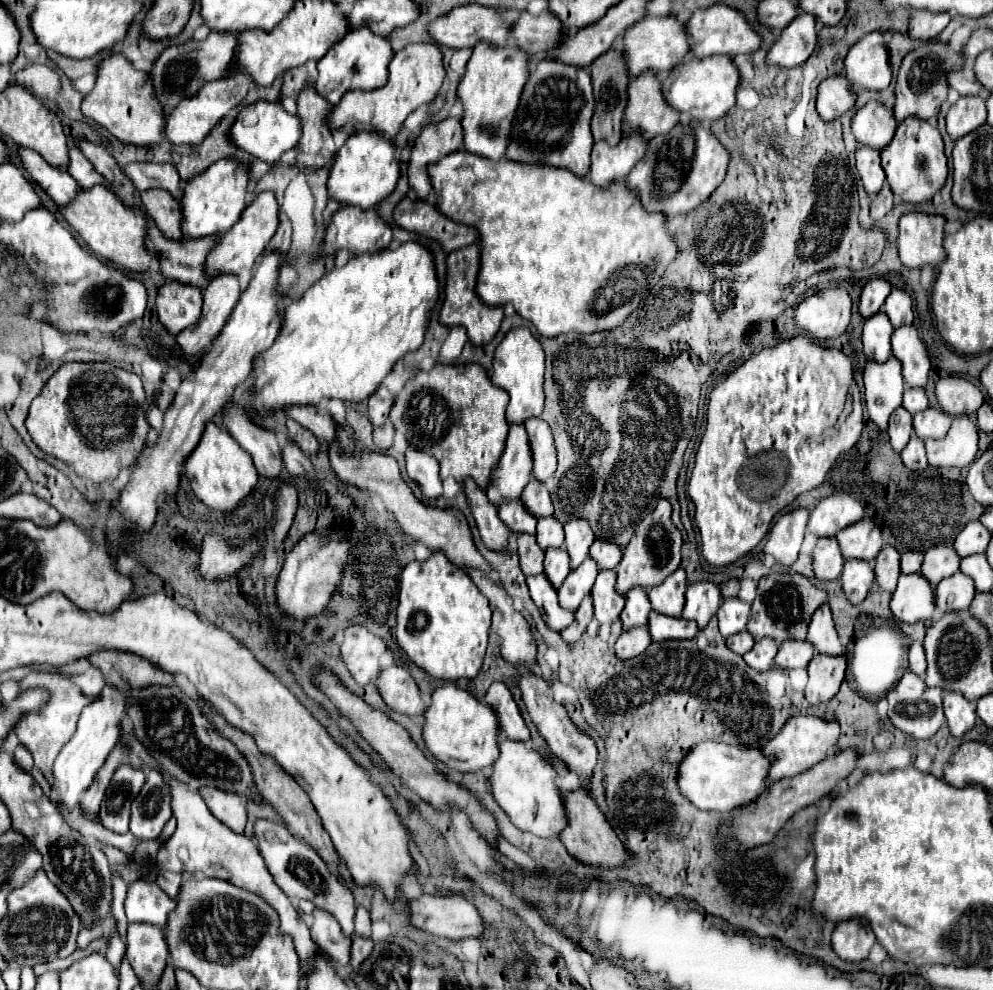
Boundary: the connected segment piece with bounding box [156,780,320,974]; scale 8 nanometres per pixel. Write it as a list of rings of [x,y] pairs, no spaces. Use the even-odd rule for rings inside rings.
[[[170,780],[170,784],[172,784],[172,812],[178,820],[178,828],[172,834],[172,838],[166,842],[166,846],[158,852],[158,860],[156,860],[158,866],[162,870],[172,870],[172,872],[188,870],[188,872],[202,872],[204,876],[226,878],[240,888],[248,888],[250,892],[264,896],[280,914],[280,930],[294,938],[294,946],[300,956],[300,966],[302,966],[302,974],[304,974],[306,960],[320,948],[310,938],[310,930],[298,918],[298,912],[292,906],[290,898],[284,896],[284,892],[272,880],[272,874],[266,870],[266,864],[264,864],[262,854],[258,852],[258,846],[244,834],[236,834],[228,826],[224,826],[220,820],[216,820],[212,816],[212,812],[206,808],[200,794],[194,794],[188,786],[180,784],[176,780]]]

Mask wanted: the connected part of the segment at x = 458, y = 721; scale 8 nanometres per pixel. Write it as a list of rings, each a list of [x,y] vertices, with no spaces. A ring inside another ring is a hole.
[[[446,684],[436,688],[432,694],[432,704],[424,714],[424,740],[432,754],[442,760],[448,768],[458,772],[476,772],[490,770],[498,758],[498,738],[500,722],[498,714],[486,702],[480,702],[470,692]]]

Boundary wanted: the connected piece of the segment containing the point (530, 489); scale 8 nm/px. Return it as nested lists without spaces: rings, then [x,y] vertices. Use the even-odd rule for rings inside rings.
[[[530,480],[528,486],[524,488],[522,492],[522,500],[526,504],[526,508],[536,516],[550,516],[554,514],[554,506],[552,506],[552,498],[550,498],[550,492],[546,488],[544,482],[540,480]]]

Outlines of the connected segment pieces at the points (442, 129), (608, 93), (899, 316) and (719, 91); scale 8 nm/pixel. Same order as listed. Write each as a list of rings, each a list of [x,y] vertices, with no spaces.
[[[444,118],[436,124],[424,126],[422,134],[418,136],[412,156],[410,156],[410,188],[418,194],[418,198],[428,198],[432,192],[432,182],[428,176],[428,164],[440,160],[448,152],[456,152],[462,148],[464,130],[460,118]]]
[[[608,50],[602,56],[598,56],[590,64],[590,74],[592,74],[592,86],[594,86],[594,96],[596,96],[596,108],[592,116],[592,134],[594,140],[606,138],[608,144],[616,144],[620,140],[620,128],[622,128],[622,116],[628,104],[628,66],[624,60],[624,54],[620,50]]]
[[[892,288],[882,310],[888,314],[894,328],[900,328],[900,324],[912,324],[914,320],[914,300],[910,292],[902,288]]]
[[[708,56],[708,58],[690,58],[678,64],[668,80],[670,86],[666,88],[666,100],[672,108],[680,112],[690,112],[692,118],[704,120],[710,124],[716,118],[728,114],[730,108],[736,106],[736,92],[740,86],[740,70],[734,64],[732,56]]]

